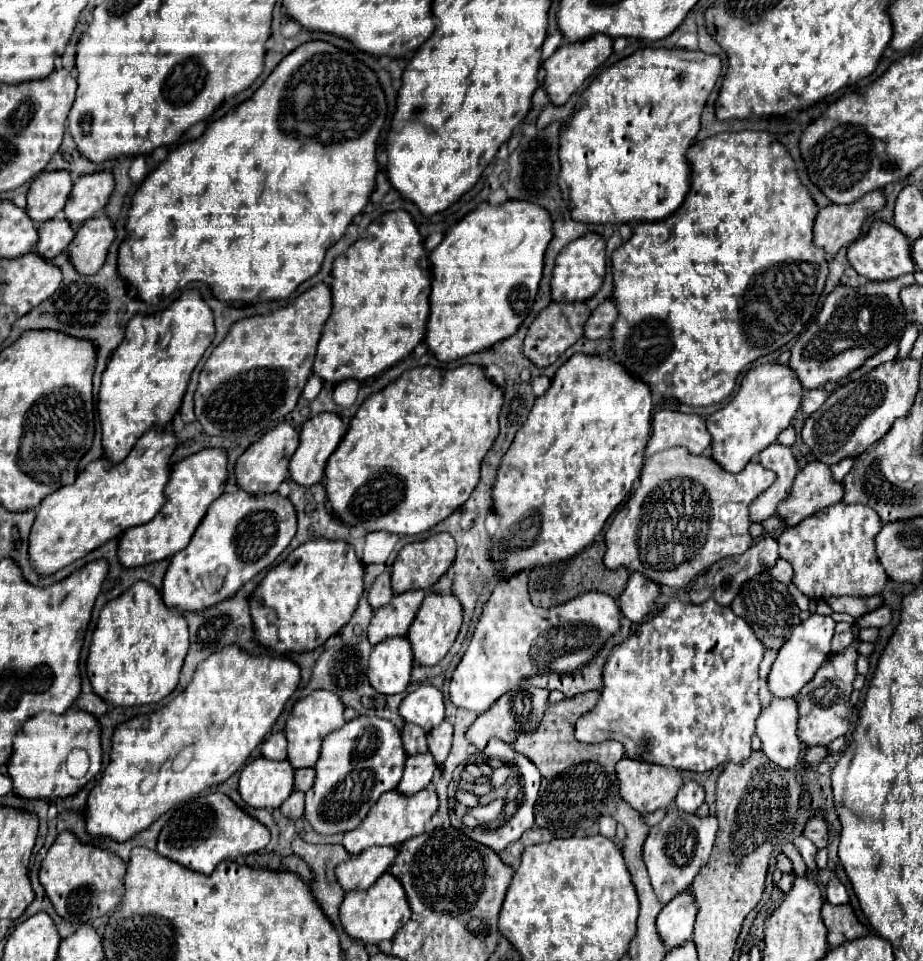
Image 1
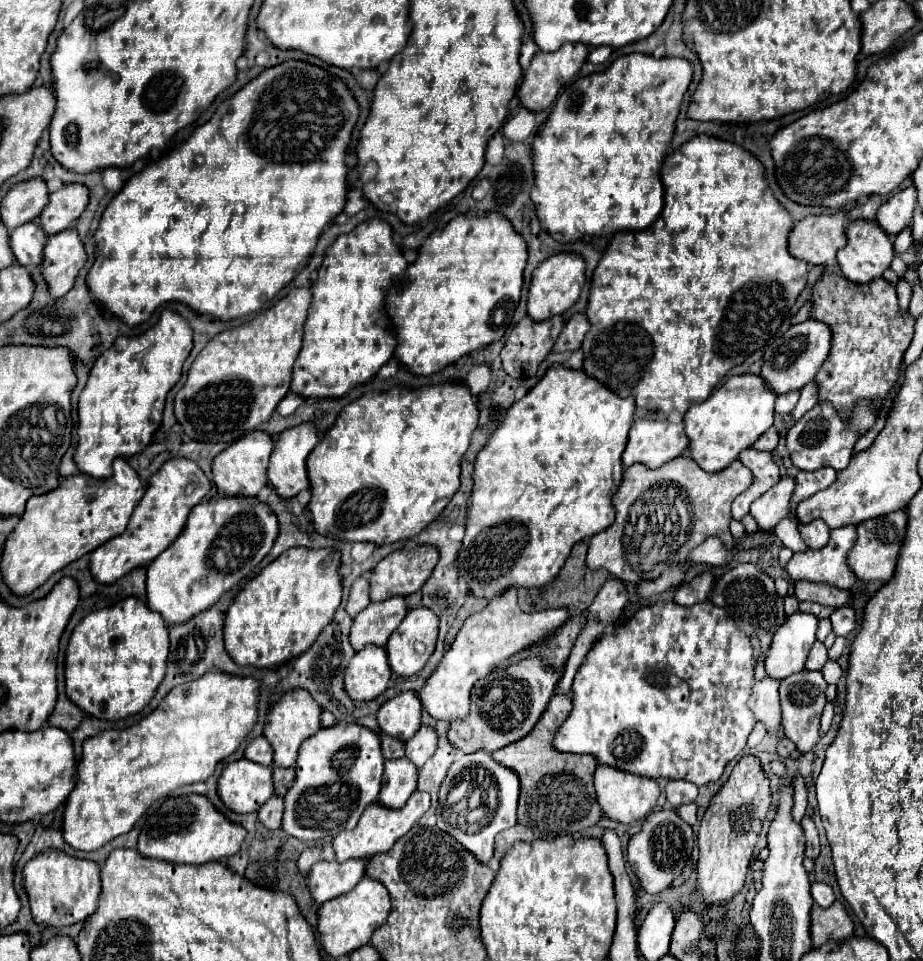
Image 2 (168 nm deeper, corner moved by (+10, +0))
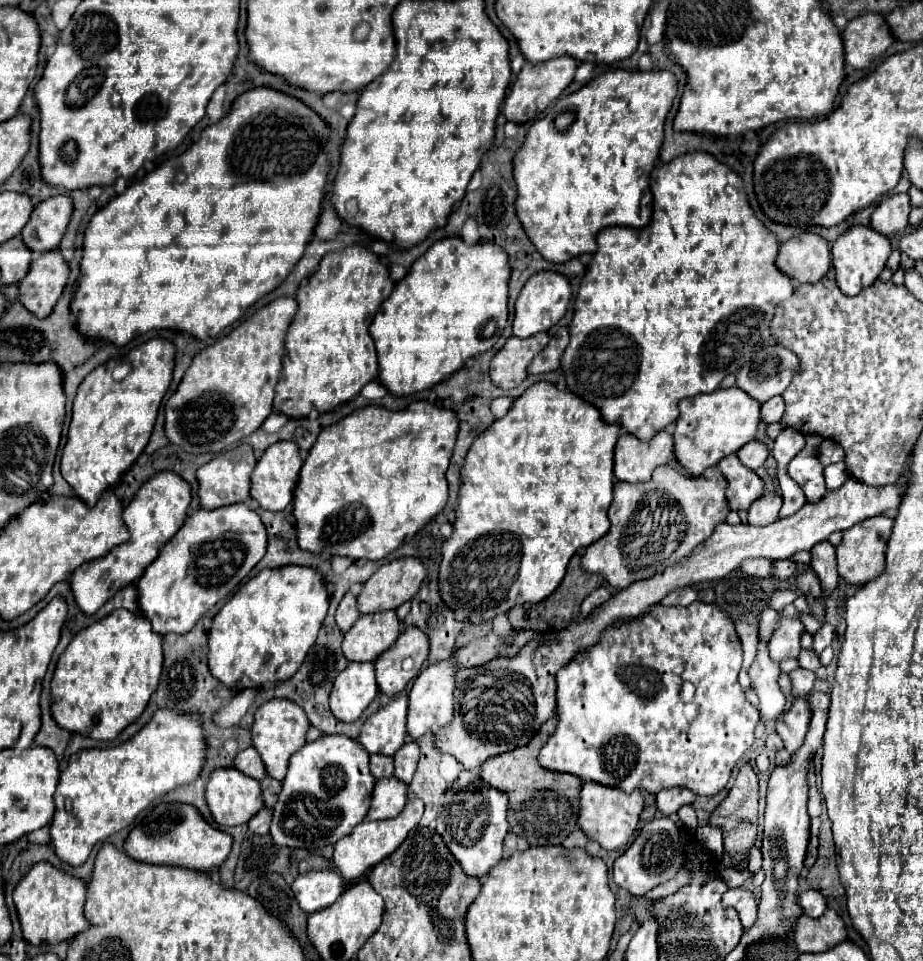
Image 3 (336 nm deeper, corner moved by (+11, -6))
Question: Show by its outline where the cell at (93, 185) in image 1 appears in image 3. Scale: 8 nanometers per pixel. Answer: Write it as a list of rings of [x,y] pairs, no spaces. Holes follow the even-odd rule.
[[[54,196],[40,202],[22,230],[22,240],[34,252],[54,250],[66,232],[72,212],[74,204],[68,196]]]

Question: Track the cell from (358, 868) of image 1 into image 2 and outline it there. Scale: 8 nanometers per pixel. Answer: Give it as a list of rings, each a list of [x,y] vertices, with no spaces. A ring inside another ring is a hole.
[[[365,860],[339,862],[317,862],[307,874],[307,886],[311,898],[323,904],[345,892],[351,892],[359,880],[365,876]]]

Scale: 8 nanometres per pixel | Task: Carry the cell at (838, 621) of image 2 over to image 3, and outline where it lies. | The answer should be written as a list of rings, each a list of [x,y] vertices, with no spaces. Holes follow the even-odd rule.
[[[824,624],[824,626],[814,634],[814,646],[812,646],[812,648],[814,648],[816,652],[822,652],[826,646],[832,644],[834,636],[836,636],[836,628],[834,628],[832,624]]]

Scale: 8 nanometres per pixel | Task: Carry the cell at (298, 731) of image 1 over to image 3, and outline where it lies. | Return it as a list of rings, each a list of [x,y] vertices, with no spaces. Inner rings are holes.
[[[274,698],[258,708],[258,712],[254,716],[254,724],[252,724],[252,742],[266,764],[266,772],[272,778],[284,780],[284,776],[288,772],[290,756],[306,744],[308,728],[310,728],[310,720],[304,714],[302,706],[298,706],[296,702],[292,702],[288,698]]]

